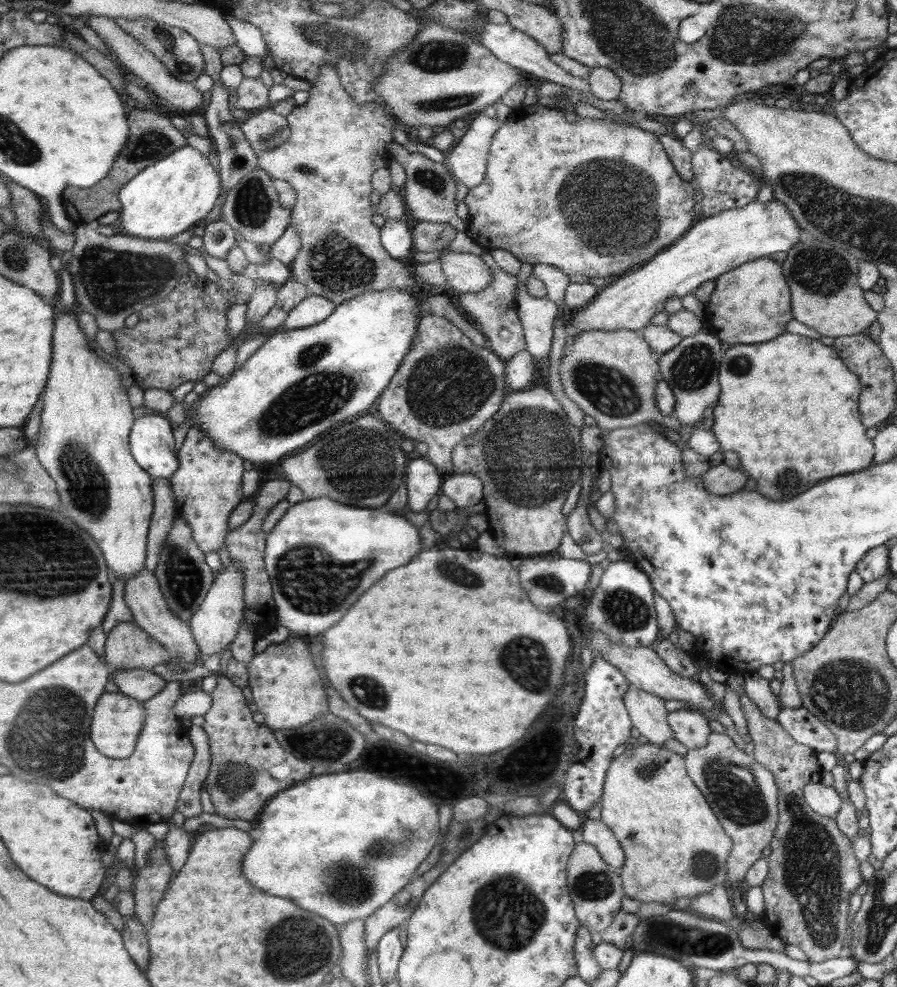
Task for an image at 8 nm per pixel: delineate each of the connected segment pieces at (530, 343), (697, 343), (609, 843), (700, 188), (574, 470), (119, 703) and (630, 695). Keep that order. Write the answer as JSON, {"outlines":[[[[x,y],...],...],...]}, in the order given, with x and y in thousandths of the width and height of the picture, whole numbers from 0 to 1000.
{"outlines":[[[[582,265],[580,268],[580,275],[576,277],[579,288],[574,302],[574,312],[583,330],[586,355],[593,359],[595,366],[601,368],[605,372],[605,375],[610,375],[612,373],[612,361],[616,344],[616,327],[618,323],[620,323],[621,311],[610,301],[596,302],[589,298],[585,292],[586,284],[593,280],[594,272],[595,270],[589,267],[589,265]]],[[[780,334],[774,340],[767,340],[749,355],[737,358],[734,363],[737,383],[740,384],[751,399],[753,411],[749,422],[759,430],[779,431],[783,419],[794,411],[803,401],[800,377],[808,352],[789,334]]],[[[651,828],[647,842],[649,843],[649,851],[660,855],[680,879],[685,879],[688,883],[693,879],[697,871],[696,861],[693,861],[687,847],[670,831],[658,831]]],[[[787,140],[783,147],[770,155],[773,184],[776,187],[778,204],[783,208],[783,217],[787,220],[798,218],[806,213],[829,210],[843,203],[847,187],[841,179],[816,165],[807,156],[796,152]]],[[[598,389],[584,396],[566,398],[557,414],[540,428],[535,436],[508,449],[504,466],[506,479],[524,479],[537,487],[544,538],[570,566],[621,558],[630,538],[633,538],[632,525],[627,520],[628,511],[635,494],[648,488],[652,460],[647,435],[638,430],[611,393]]],[[[116,700],[107,712],[101,729],[101,751],[115,766],[137,770],[144,768],[149,760],[158,735],[163,730],[161,711],[145,707],[134,701]]],[[[705,695],[700,697],[700,701],[696,703],[695,710],[702,724],[703,734],[713,742],[716,751],[740,756],[742,750],[749,750],[749,748],[751,748],[751,741],[749,741],[744,730],[745,721],[740,716],[740,708]]]]}

